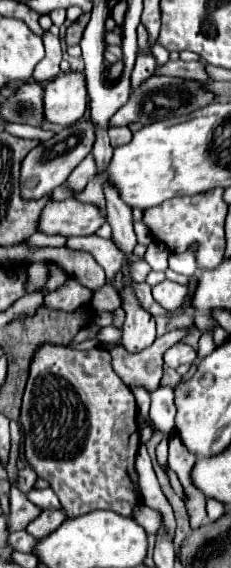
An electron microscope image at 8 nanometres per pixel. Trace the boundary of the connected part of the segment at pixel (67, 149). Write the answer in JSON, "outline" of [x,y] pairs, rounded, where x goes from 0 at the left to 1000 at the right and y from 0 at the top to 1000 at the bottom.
{"outline":[[[355,210],[338,217],[277,224],[225,245],[182,248],[156,262],[139,262],[130,273],[113,273],[113,280],[95,283],[95,305],[87,305],[95,347],[104,350],[173,350],[173,347],[216,343],[234,336],[234,329],[268,326],[294,315],[294,308],[346,290],[346,283],[398,266],[407,245],[416,245],[407,217],[390,217],[390,210],[372,210],[372,213]]]}

